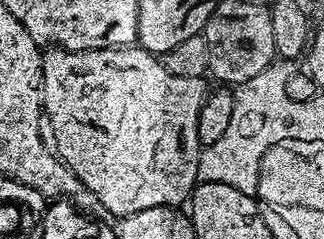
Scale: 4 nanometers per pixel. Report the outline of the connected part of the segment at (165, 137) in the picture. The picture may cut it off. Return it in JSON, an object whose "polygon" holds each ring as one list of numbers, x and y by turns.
{"polygon":[[139,45,127,47,104,47,100,51,62,51,59,49,48,49,43,52,42,62,44,65,45,92,53,91,52,103,56,106,56,116,52,121,60,136,64,137,64,155,62,161,68,168,81,179,91,192,98,197,108,215,115,217,127,217,138,213,142,209,154,209,155,207,179,208,179,203,189,202,192,188,198,182,198,161,200,160,200,140,196,137,196,126,198,125,198,113,202,109,206,98,204,91,205,80,201,77,175,76,164,68,161,60]]}

